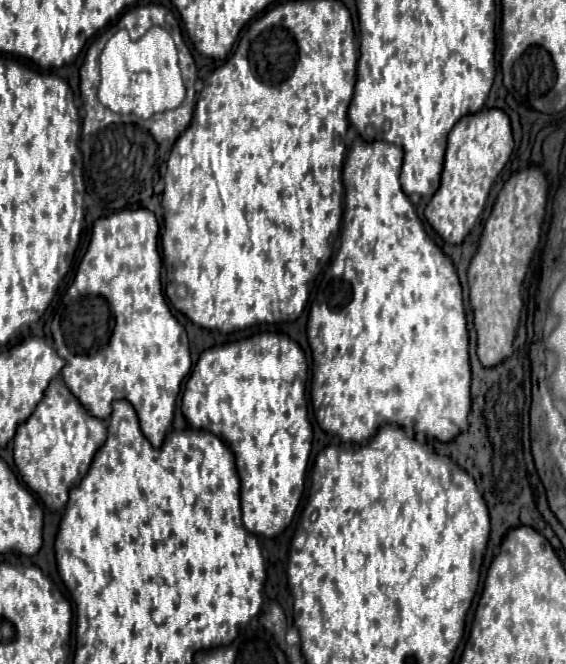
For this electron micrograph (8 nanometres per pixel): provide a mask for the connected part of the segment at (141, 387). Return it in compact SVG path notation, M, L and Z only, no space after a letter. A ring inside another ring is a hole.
M127 209L99 217L93 225L91 243L77 267L77 275L63 297L65 313L61 327L51 329L55 351L65 361L61 369L63 381L83 407L91 415L107 419L111 415L111 403L115 399L127 399L135 407L141 429L153 447L161 447L173 421L181 383L191 371L187 333L163 297L158 243L159 225L155 215L147 209Z

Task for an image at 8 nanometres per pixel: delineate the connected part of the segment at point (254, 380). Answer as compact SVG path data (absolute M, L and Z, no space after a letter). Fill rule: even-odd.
M255 333L247 339L223 343L203 351L185 383L181 411L187 421L197 429L207 429L217 435L235 455L241 479L243 525L251 533L265 537L279 535L291 523L299 507L313 439L307 417L305 383L307 361L301 347L287 335L279 333Z

